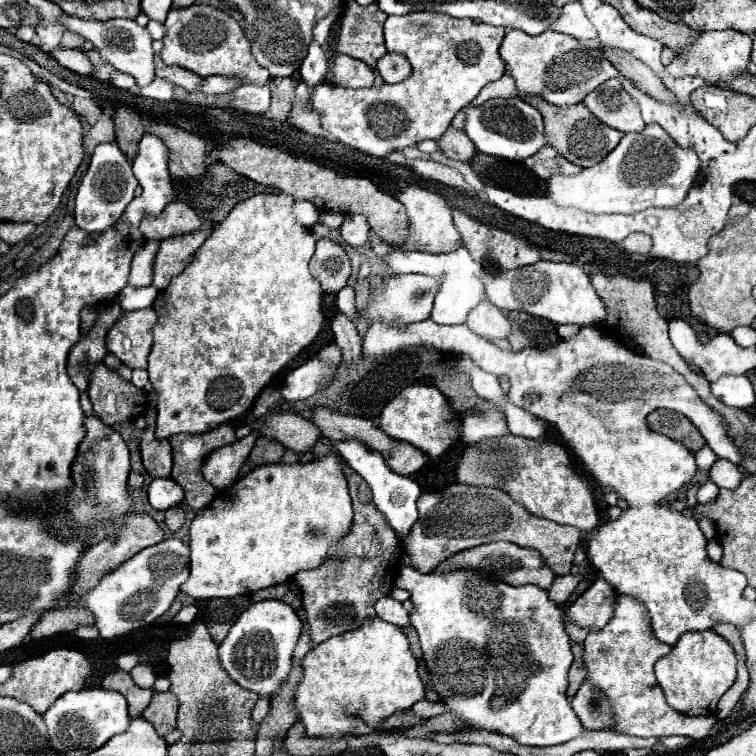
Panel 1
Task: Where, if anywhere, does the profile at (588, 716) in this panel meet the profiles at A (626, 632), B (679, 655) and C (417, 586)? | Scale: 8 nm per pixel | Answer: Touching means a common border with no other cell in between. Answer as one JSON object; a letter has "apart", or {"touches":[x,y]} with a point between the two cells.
{"A":{"touches":[605,697]},"B":"apart","C":{"touches":[577,715]}}

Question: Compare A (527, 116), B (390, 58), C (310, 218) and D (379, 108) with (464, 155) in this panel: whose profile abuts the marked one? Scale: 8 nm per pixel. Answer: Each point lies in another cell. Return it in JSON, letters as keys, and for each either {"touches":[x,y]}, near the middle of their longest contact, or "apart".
{"A":{"touches":[471,141]},"B":"apart","C":"apart","D":{"touches":[444,133]}}

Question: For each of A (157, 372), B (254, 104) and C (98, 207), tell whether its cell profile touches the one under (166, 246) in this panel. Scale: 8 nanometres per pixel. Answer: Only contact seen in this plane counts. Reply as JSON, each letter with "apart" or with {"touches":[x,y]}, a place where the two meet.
{"A":{"touches":[189,260]},"B":"apart","C":"apart"}

